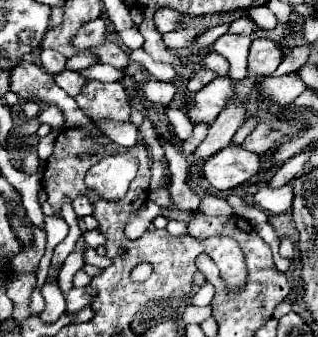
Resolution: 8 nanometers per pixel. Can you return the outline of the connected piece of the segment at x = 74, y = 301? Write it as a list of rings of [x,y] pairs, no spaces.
[[[73,287],[67,295],[65,295],[65,301],[67,301],[67,313],[69,315],[75,315],[81,307],[85,307],[85,305],[91,305],[93,301],[91,299],[95,299],[95,295],[97,295],[97,291],[95,289],[87,289],[87,287],[81,287],[81,289],[77,289],[77,287]]]

